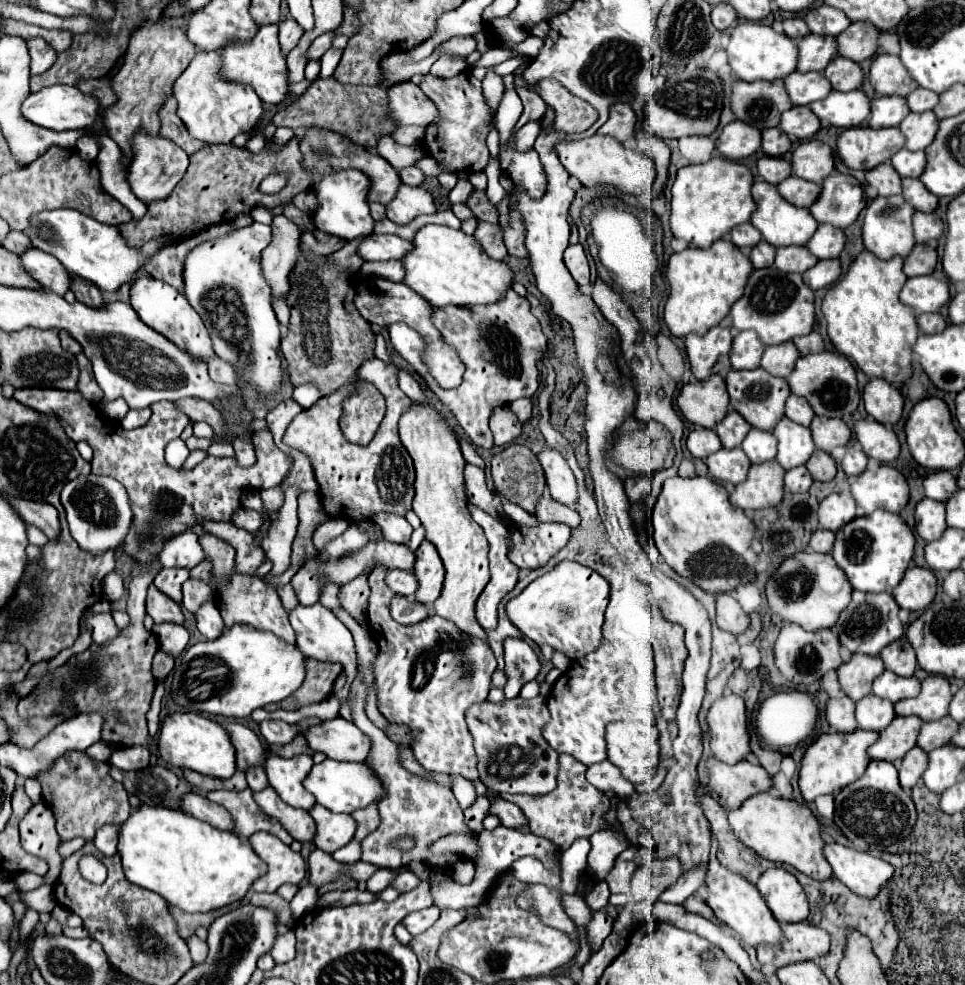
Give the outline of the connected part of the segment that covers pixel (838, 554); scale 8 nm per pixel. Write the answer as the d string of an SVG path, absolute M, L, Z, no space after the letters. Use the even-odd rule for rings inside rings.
M877 510L845 524L837 532L831 556L837 566L847 574L851 586L861 592L891 592L903 578L915 548L915 536L899 514Z

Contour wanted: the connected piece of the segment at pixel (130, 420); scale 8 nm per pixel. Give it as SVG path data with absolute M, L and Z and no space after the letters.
M145 408L145 410L130 409L120 423L123 424L124 429L133 430L137 426L145 426L149 418L151 418L151 410L149 408Z

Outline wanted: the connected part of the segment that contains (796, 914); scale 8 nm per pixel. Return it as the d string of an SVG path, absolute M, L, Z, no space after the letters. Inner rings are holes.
M769 868L757 882L761 896L779 922L803 922L809 916L807 894L797 878L783 868Z

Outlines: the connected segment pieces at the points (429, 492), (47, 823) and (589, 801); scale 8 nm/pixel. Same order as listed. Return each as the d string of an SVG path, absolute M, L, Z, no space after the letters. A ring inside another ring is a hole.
M425 402L411 404L409 412L403 412L399 420L399 437L415 464L413 512L419 516L427 538L435 544L447 572L441 596L433 604L433 610L437 616L443 616L461 628L461 632L487 642L487 634L475 618L475 602L483 592L483 586L489 582L489 542L485 540L481 526L473 522L467 510L463 480L465 458L461 456L457 432L445 422L441 412Z
M35 804L27 812L27 816L21 820L19 830L21 830L23 848L29 854L39 856L47 862L49 870L47 870L45 878L47 878L47 882L55 882L57 876L61 874L63 858L59 856L59 850L57 850L61 844L61 838L55 832L53 812L45 804Z
M559 754L559 776L557 788L543 796L529 796L529 794L499 794L499 798L517 804L525 816L529 818L529 830L537 836L545 836L553 840L561 850L567 850L577 838L591 836L599 830L605 830L605 814L609 812L609 798L605 792L591 786L585 778L587 766L575 760L569 754Z

